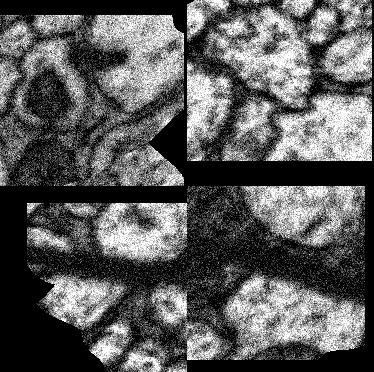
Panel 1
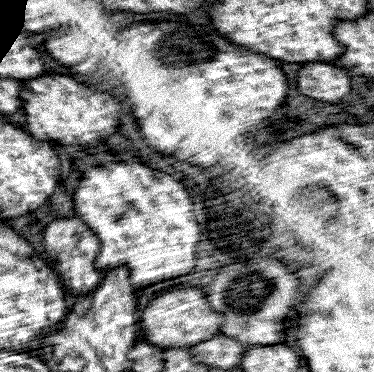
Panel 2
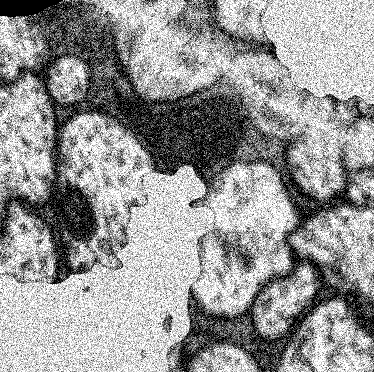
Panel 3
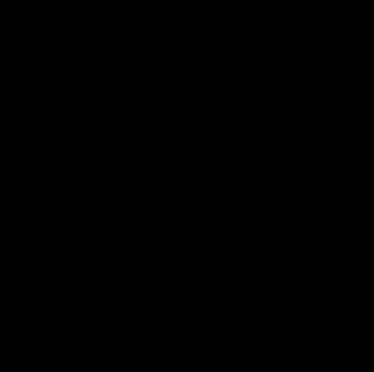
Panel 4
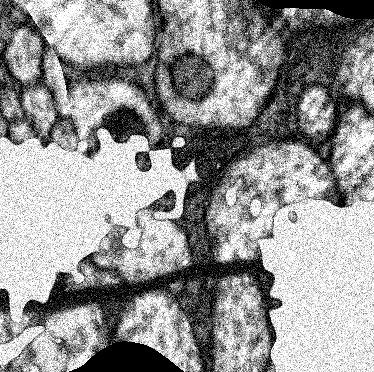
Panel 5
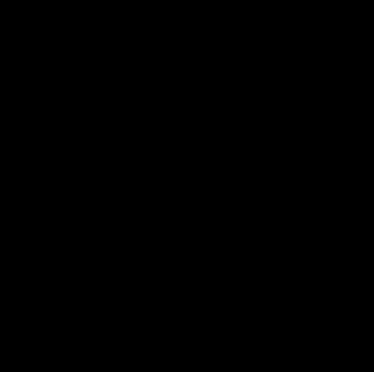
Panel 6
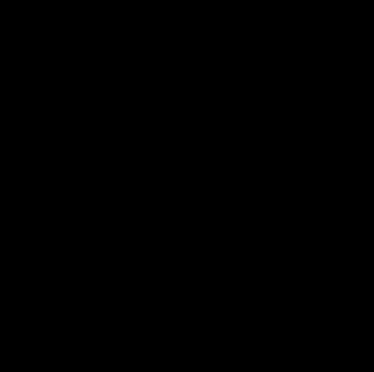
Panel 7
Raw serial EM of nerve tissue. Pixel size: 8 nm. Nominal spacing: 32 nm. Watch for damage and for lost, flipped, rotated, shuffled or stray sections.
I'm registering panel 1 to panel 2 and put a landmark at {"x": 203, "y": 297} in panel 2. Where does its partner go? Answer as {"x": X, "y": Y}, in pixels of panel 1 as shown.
{"x": 8, "y": 106}

